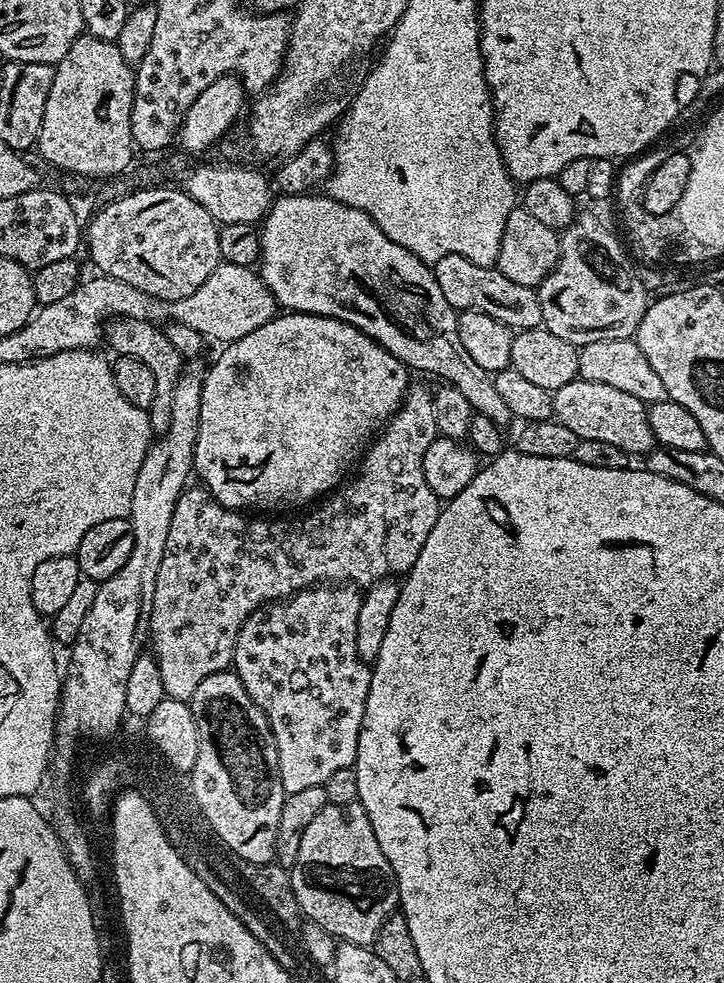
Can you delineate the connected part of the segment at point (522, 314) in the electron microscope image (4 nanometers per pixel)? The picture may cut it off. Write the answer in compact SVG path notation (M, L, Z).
M446 254L438 258L431 269L446 302L450 302L452 308L460 312L478 310L482 314L490 314L490 318L498 318L498 322L513 330L541 327L542 308L536 297L537 289L510 282L510 278L506 278L499 268L478 266L478 262L462 258L462 254Z

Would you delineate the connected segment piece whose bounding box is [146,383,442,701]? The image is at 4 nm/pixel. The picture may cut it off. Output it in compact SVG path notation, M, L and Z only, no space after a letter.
M413 383L408 391L404 393L404 402L401 404L400 409L388 419L379 435L368 445L358 464L360 473L356 477L353 475L343 487L333 491L323 502L317 503L311 509L313 512L309 516L302 517L301 520L255 520L252 517L255 515L245 514L235 508L222 507L208 493L208 489L203 486L195 486L196 488L192 488L193 486L185 487L184 493L178 498L178 502L174 506L174 518L170 522L170 535L166 538L166 550L162 554L162 566L158 566L158 582L154 586L150 611L146 616L146 628L148 624L148 632L152 635L150 652L151 655L156 657L156 665L162 674L165 697L174 700L191 701L194 690L198 690L198 686L202 683L202 678L210 678L210 674L225 671L231 665L232 652L236 649L238 634L242 630L246 618L254 610L261 608L263 604L270 604L273 600L286 600L289 596L301 592L304 588L324 586L329 582L351 582L356 586L367 586L377 584L379 580L383 580L385 577L395 577L397 575L395 572L406 574L411 570L418 558L418 554L422 554L422 546L426 546L426 538L430 538L430 530L434 530L434 522L438 522L442 507L442 501L436 497L434 490L430 490L430 486L426 486L426 478L422 474L422 458L426 458L426 450L430 447L430 442L434 442L438 435L432 394L433 389L431 387L427 388L424 384Z

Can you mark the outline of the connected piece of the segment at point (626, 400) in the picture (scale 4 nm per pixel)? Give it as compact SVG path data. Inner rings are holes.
M574 379L553 392L552 411L553 417L569 427L580 440L613 443L629 456L647 455L655 447L647 405L614 386Z

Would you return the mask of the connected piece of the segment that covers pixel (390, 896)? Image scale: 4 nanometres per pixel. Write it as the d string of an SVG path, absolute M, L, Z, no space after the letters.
M359 802L346 806L329 803L318 810L310 826L306 826L306 834L302 834L298 858L290 871L292 889L301 913L337 941L346 944L375 945L378 930L382 930L382 922L386 922L386 918L397 911L400 903L394 870L390 862L386 862L386 854L382 854L382 846L378 846L378 838L374 838L374 826L370 826L370 818Z

